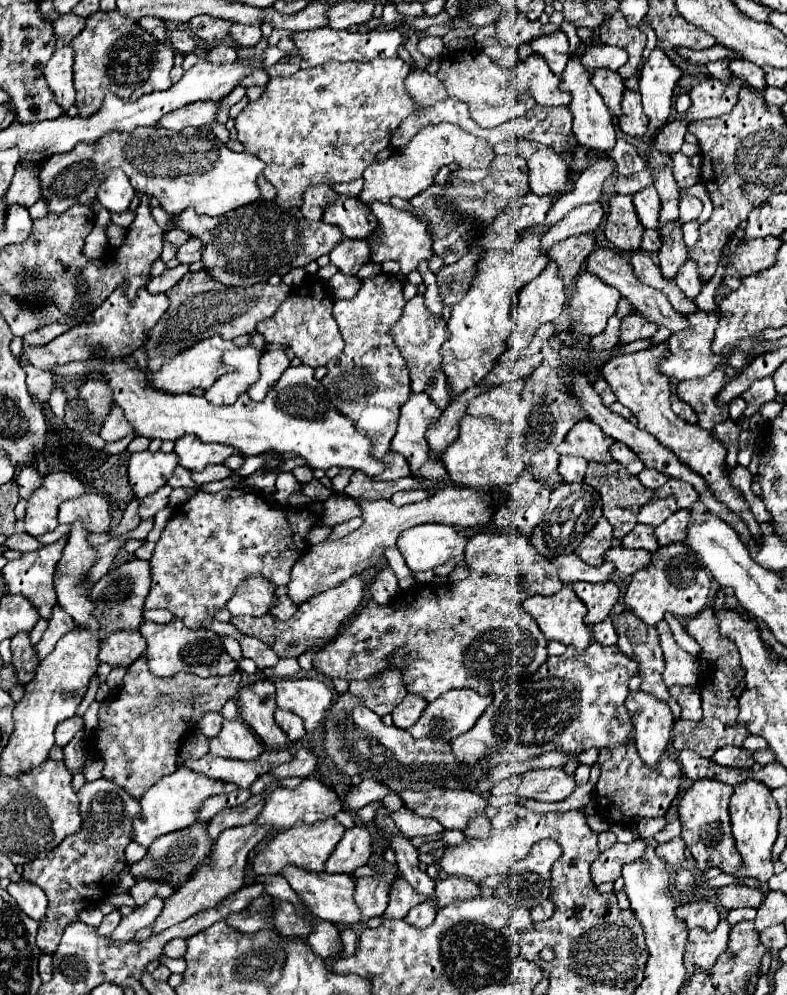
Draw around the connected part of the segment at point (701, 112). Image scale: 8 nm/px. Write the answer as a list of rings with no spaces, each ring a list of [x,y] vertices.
[[[715,78],[701,82],[697,86],[697,92],[693,92],[693,98],[691,98],[693,104],[679,118],[693,122],[693,120],[703,120],[703,118],[727,114],[737,102],[737,94],[739,94],[741,84],[745,84],[745,82],[739,78],[735,78],[729,86],[723,86],[723,82],[719,82]]]

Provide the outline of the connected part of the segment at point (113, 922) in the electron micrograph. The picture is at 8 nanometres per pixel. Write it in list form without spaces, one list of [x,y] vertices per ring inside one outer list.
[[[113,910],[111,914],[107,914],[107,916],[103,918],[103,922],[101,922],[101,926],[97,928],[97,932],[99,932],[101,936],[109,936],[109,934],[111,934],[111,932],[117,928],[119,920],[121,920],[121,914],[119,914],[119,910]]]

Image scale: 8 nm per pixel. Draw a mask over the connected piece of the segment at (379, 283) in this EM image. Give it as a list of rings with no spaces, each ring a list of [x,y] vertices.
[[[377,274],[361,282],[355,298],[339,300],[333,306],[333,316],[345,340],[343,352],[327,362],[327,374],[321,380],[329,392],[333,406],[353,420],[355,428],[373,438],[373,456],[385,456],[389,442],[397,432],[399,408],[411,394],[407,362],[391,340],[389,328],[399,320],[405,306],[403,284],[393,274]]]

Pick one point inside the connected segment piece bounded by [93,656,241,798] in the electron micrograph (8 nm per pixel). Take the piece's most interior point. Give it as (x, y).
(138, 738)

